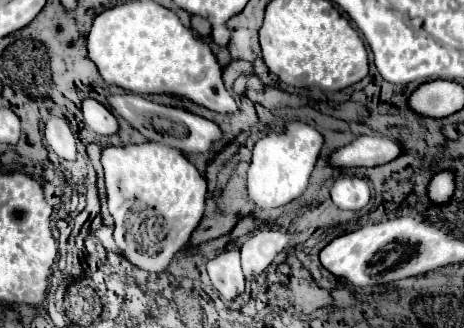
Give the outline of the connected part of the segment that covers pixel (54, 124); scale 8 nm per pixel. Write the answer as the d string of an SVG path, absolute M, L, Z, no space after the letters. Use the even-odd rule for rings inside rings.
M50 117L46 121L44 135L46 135L48 145L56 151L58 157L68 159L68 161L76 159L76 137L74 137L70 125L66 123L66 119Z

